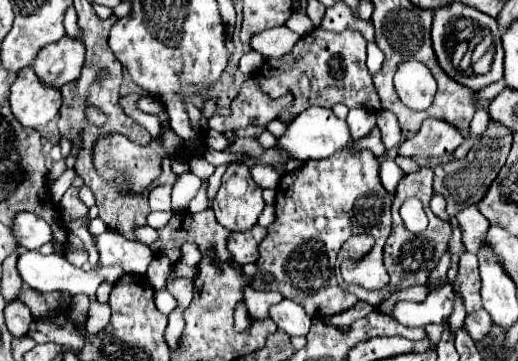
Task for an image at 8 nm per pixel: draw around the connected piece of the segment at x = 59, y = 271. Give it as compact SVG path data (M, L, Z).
M20 249L20 255L18 255L18 271L20 271L20 277L24 283L28 283L32 289L36 291L56 291L56 289L62 289L62 291L70 291L72 295L76 293L86 293L89 297L89 301L96 300L96 289L100 283L116 283L122 275L124 275L124 269L122 265L110 265L110 267L104 267L104 265L98 265L98 269L94 267L90 273L70 265L64 257L58 257L58 255L40 255L38 251L26 251L26 249Z

